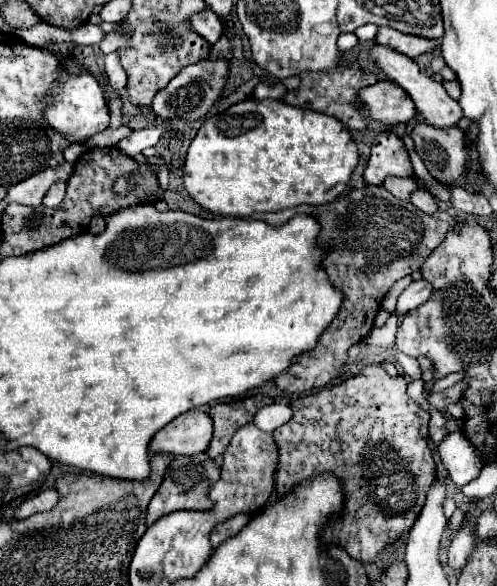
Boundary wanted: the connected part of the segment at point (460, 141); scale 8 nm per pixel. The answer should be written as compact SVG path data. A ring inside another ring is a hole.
M420 123L412 131L416 153L424 159L430 175L444 183L452 183L466 173L466 145L464 133L458 127L434 129Z

